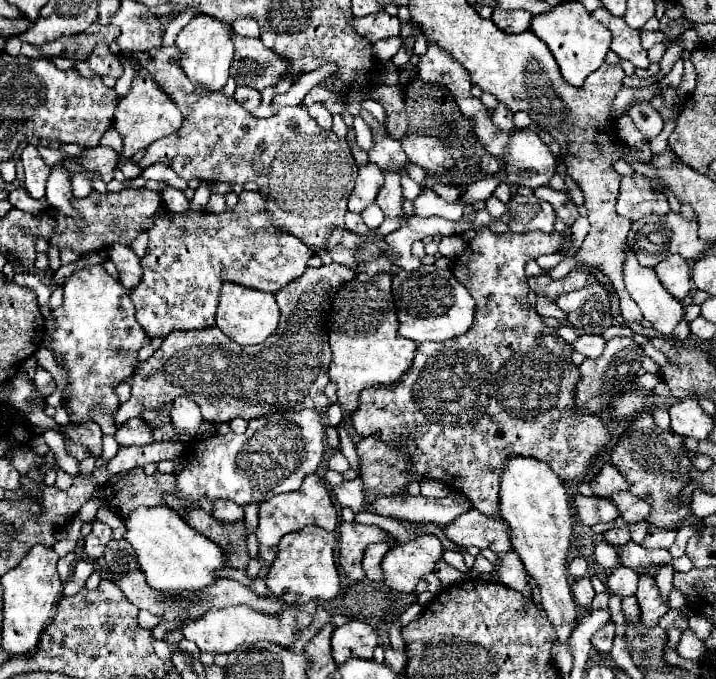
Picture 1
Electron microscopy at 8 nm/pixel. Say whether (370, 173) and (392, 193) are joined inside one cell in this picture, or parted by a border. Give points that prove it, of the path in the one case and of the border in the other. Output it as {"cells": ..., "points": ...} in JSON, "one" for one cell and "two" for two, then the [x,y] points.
{"cells":"two","points":[[375,203],[376,198],[378,197],[378,192],[380,191],[380,188],[382,188],[385,182],[384,171]]}

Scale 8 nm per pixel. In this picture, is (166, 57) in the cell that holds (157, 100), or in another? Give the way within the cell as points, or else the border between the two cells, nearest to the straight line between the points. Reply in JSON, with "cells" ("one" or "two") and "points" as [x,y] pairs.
{"cells":"two","points":[[141,68],[145,68],[150,72],[154,77],[155,83],[178,105],[184,117],[182,127],[177,132],[174,132],[170,137],[156,140]]}

